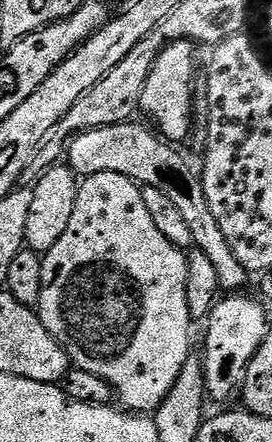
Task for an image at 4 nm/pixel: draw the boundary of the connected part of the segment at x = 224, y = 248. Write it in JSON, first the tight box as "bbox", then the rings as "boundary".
{"bbox":[68,120,248,292],"boundary":[[[138,120],[112,124],[108,128],[92,128],[78,134],[68,147],[68,165],[75,174],[89,176],[100,172],[116,172],[128,176],[142,186],[151,186],[164,192],[168,200],[174,201],[176,209],[184,216],[188,229],[192,232],[193,249],[204,252],[208,261],[216,267],[216,280],[226,292],[238,292],[248,279],[248,272],[236,260],[232,244],[220,232],[220,223],[208,208],[208,196],[204,196],[199,171],[190,167],[190,162],[181,154],[177,145],[159,136],[149,125],[141,126]]]}

